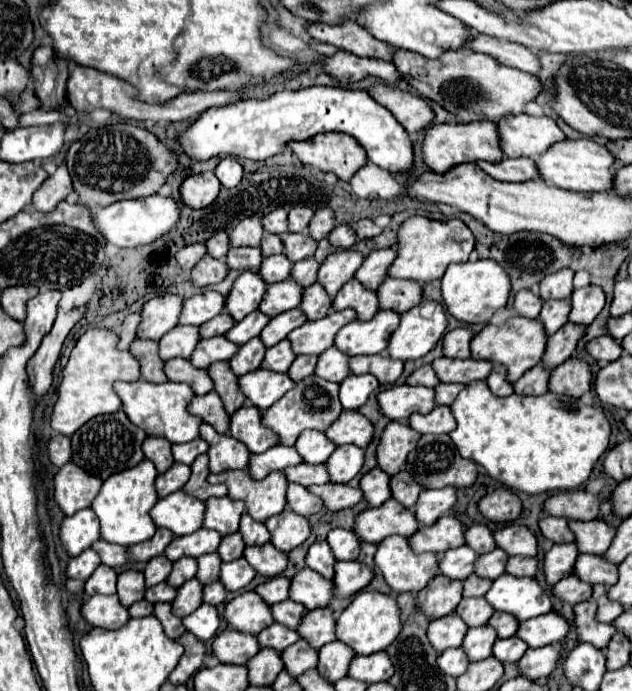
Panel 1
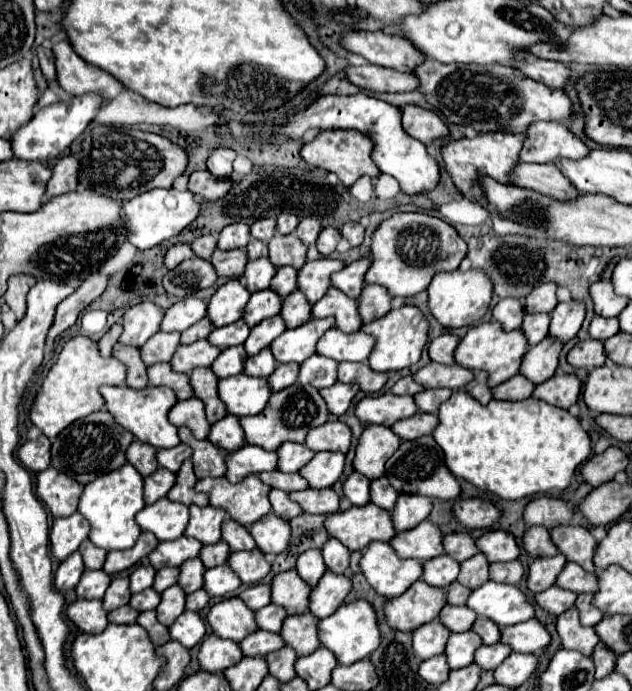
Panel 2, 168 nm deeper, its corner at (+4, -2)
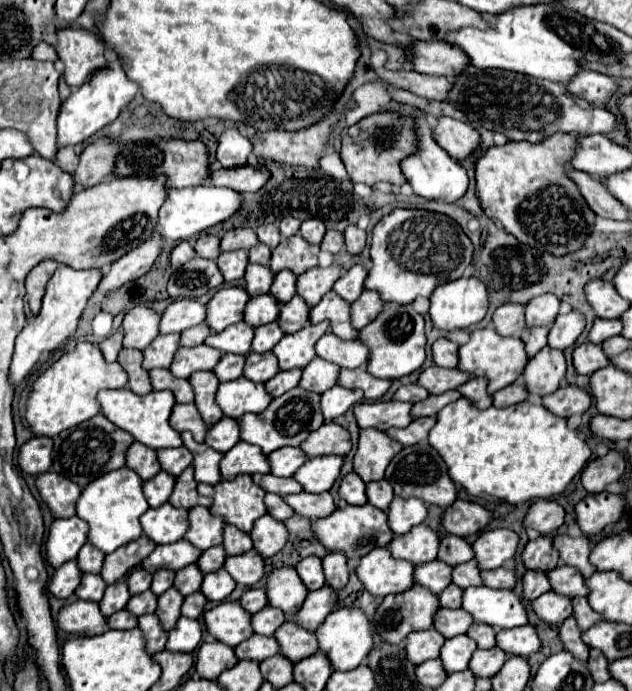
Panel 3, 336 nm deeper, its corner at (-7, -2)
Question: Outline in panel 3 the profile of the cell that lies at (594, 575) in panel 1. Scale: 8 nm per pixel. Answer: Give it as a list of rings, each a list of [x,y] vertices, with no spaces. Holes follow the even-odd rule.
[[[556,567],[550,573],[550,583],[552,583],[552,591],[560,593],[560,595],[568,595],[568,597],[586,597],[588,595],[588,587],[586,587],[586,579],[582,577],[582,573],[576,567]]]

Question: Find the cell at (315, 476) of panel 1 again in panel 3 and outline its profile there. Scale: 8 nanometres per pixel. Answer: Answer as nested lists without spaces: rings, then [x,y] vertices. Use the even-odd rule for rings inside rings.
[[[268,473],[268,475],[254,475],[254,481],[256,481],[262,489],[266,489],[266,491],[270,491],[270,493],[276,493],[276,495],[280,495],[280,497],[302,491],[300,483],[298,483],[296,479],[292,479],[292,477],[290,477],[290,479],[284,479],[284,477],[276,477],[276,475]]]

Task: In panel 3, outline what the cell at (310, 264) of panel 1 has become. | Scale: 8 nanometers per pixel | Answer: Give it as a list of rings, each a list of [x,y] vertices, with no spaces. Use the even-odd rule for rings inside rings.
[[[288,269],[280,271],[274,277],[274,285],[270,289],[270,293],[280,301],[280,303],[288,303],[294,295],[296,295],[296,275]]]

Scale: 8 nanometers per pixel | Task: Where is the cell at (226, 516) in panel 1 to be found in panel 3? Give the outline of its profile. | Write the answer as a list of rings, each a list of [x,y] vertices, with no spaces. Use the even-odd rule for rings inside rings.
[[[192,507],[190,509],[190,529],[184,535],[192,545],[200,547],[202,551],[214,545],[222,545],[224,535],[224,519],[214,517],[208,507]]]

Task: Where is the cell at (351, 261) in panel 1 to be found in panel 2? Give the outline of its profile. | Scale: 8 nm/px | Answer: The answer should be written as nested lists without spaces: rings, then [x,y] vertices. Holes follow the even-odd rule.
[[[321,257],[317,261],[307,261],[297,271],[297,289],[305,293],[307,301],[313,305],[317,299],[321,299],[329,289],[329,277],[335,271],[341,271],[345,267],[343,261]]]

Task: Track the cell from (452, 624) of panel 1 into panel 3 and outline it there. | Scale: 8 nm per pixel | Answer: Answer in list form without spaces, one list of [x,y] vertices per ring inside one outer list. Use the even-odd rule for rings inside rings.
[[[434,627],[424,629],[424,631],[416,631],[408,637],[408,643],[406,643],[408,659],[414,665],[420,665],[428,659],[438,659],[440,657],[440,647],[444,643],[446,643],[446,637],[442,633],[438,633]]]

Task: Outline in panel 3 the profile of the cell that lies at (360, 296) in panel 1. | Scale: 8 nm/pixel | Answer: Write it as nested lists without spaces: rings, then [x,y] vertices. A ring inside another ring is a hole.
[[[326,293],[322,301],[310,309],[310,323],[320,323],[328,319],[330,331],[342,339],[358,339],[358,331],[350,321],[350,303],[338,297],[338,293]]]

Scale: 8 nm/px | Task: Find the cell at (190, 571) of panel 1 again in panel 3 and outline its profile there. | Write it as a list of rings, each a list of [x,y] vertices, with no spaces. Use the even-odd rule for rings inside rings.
[[[164,569],[164,571],[156,571],[154,573],[154,581],[152,581],[152,593],[156,595],[162,595],[166,589],[170,589],[174,585],[174,577],[176,577],[176,571],[172,569]]]

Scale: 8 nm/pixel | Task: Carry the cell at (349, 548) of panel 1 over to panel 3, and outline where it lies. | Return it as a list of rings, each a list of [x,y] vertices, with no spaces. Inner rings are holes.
[[[332,551],[322,559],[322,563],[324,563],[324,573],[326,573],[326,585],[334,589],[342,589],[350,577],[348,557],[342,551]]]

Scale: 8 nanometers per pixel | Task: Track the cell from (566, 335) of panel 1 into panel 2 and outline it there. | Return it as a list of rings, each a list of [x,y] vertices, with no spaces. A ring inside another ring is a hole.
[[[545,337],[541,343],[537,343],[525,353],[519,373],[529,381],[533,381],[533,385],[547,381],[549,377],[553,377],[557,369],[557,357],[561,347],[563,345],[553,337]]]

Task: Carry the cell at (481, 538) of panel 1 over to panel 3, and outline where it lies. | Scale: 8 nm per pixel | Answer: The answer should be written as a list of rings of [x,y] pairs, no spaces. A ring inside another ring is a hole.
[[[446,535],[440,541],[438,559],[454,567],[454,565],[460,565],[460,563],[466,563],[466,561],[474,559],[474,549],[466,539],[456,537],[456,535]]]

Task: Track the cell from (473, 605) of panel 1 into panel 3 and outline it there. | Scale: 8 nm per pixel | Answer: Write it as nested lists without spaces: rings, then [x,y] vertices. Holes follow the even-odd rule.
[[[440,609],[434,617],[434,627],[440,633],[446,633],[448,639],[466,633],[472,623],[474,619],[464,609]]]

